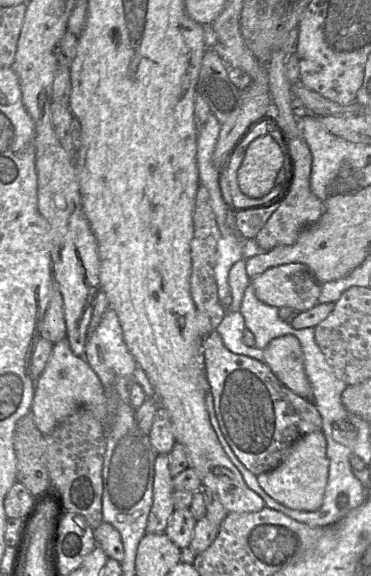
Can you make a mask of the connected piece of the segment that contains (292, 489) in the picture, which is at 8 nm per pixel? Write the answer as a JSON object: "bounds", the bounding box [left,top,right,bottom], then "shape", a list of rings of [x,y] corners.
{"bounds":[257,431,328,511],"shape":[[[322,431],[304,435],[287,451],[280,466],[257,476],[262,489],[280,504],[300,511],[318,510],[324,499],[328,481],[327,441]]]}

